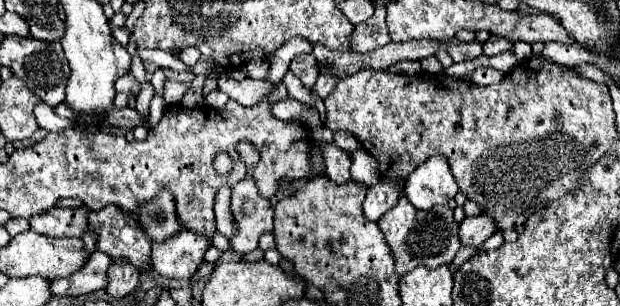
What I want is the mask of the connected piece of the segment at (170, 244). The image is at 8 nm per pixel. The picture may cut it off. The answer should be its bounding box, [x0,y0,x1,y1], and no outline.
[152,232,210,278]

